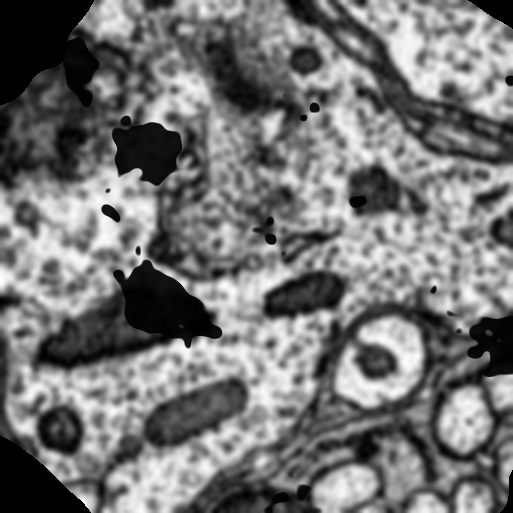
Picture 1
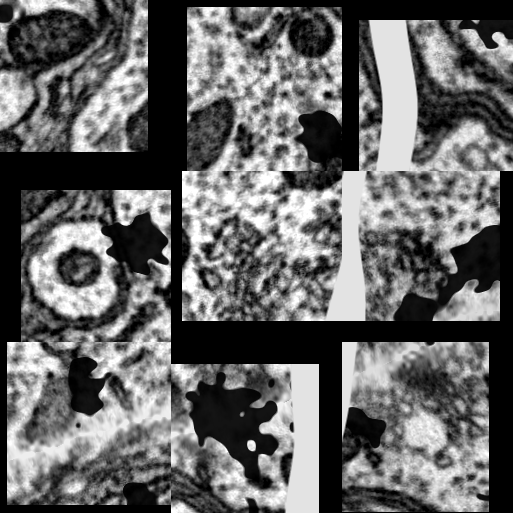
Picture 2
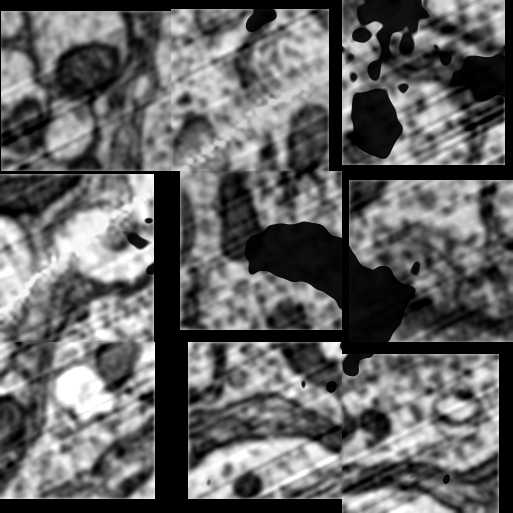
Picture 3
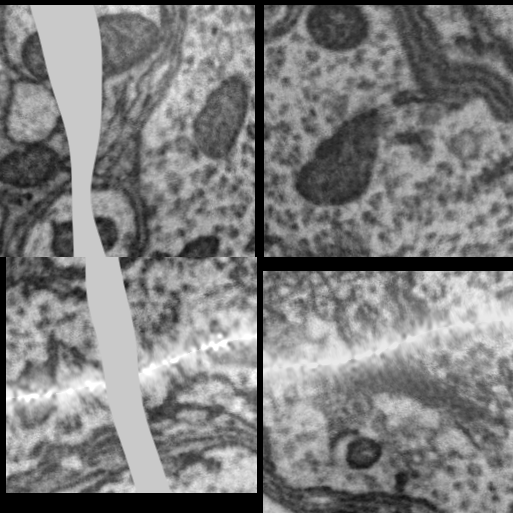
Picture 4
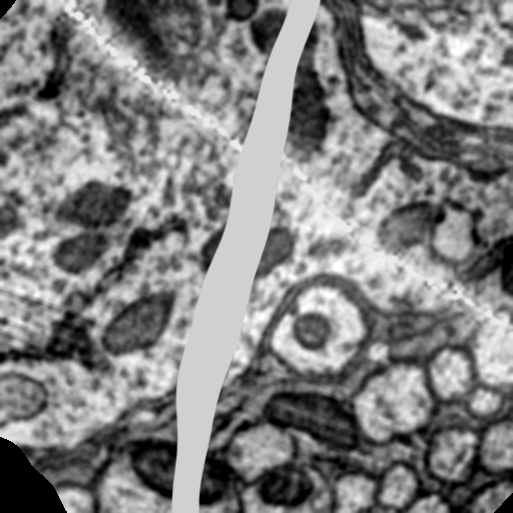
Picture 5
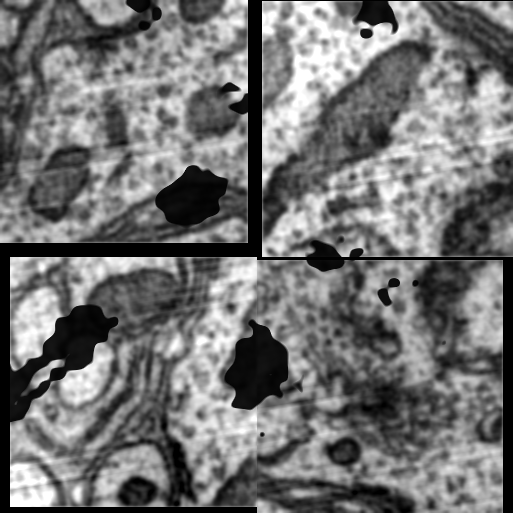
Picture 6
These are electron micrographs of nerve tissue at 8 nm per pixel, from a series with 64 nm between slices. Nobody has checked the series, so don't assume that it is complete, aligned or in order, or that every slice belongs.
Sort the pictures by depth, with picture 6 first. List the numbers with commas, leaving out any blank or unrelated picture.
6, 1, 4, 2, 5, 3

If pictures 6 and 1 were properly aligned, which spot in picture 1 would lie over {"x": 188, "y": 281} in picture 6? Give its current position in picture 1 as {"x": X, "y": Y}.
{"x": 213, "y": 505}

